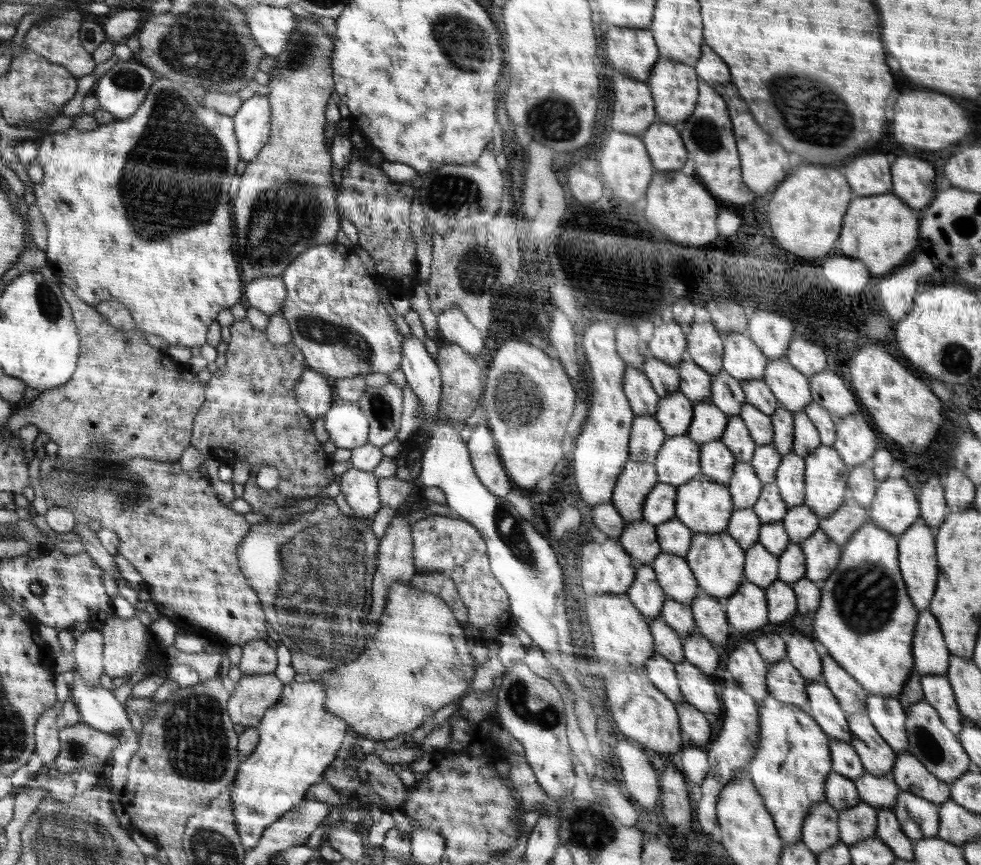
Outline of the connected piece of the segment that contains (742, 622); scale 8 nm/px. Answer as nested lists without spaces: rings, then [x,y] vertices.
[[[743,579],[738,590],[723,603],[728,622],[742,633],[758,630],[767,624],[764,588]]]

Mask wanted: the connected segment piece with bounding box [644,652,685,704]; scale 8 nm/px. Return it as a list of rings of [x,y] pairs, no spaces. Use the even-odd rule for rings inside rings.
[[[654,652],[654,655],[646,661],[645,675],[672,703],[682,703],[685,701],[678,686],[678,677],[674,664],[660,654]]]

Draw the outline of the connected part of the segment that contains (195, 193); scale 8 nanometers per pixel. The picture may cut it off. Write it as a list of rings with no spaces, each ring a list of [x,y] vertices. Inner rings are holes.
[[[159,76],[156,82],[154,82],[152,89],[148,92],[148,97],[141,104],[140,110],[138,110],[136,114],[132,115],[130,118],[119,119],[112,123],[102,124],[95,130],[90,131],[81,131],[77,128],[70,127],[70,129],[67,129],[66,132],[52,132],[50,134],[46,134],[38,141],[38,156],[36,157],[36,160],[38,160],[38,164],[42,166],[42,170],[44,171],[44,180],[42,184],[35,184],[35,204],[38,206],[38,209],[40,209],[40,213],[42,213],[44,221],[46,221],[47,246],[45,253],[47,266],[50,270],[52,270],[52,274],[58,277],[60,284],[66,291],[71,291],[74,295],[85,301],[86,304],[93,305],[94,307],[96,306],[95,304],[102,301],[117,300],[118,302],[121,302],[131,313],[132,319],[134,319],[134,323],[136,323],[136,331],[143,334],[155,334],[156,336],[160,336],[160,338],[164,338],[164,340],[166,340],[166,342],[170,345],[201,347],[206,342],[210,324],[217,321],[219,312],[230,309],[234,306],[234,304],[240,303],[240,300],[242,300],[243,288],[245,286],[241,279],[237,261],[235,260],[235,254],[232,256],[232,214],[230,214],[230,198],[228,198],[228,190],[230,190],[231,182],[235,174],[241,168],[238,141],[235,135],[232,117],[233,116],[222,114],[213,108],[206,108],[205,106],[202,106],[197,92],[184,88],[181,84],[176,84],[164,76]]]

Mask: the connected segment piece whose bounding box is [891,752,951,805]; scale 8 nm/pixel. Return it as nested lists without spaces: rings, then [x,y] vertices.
[[[909,752],[897,755],[891,773],[900,792],[913,793],[937,805],[951,799],[949,784],[928,772]]]

